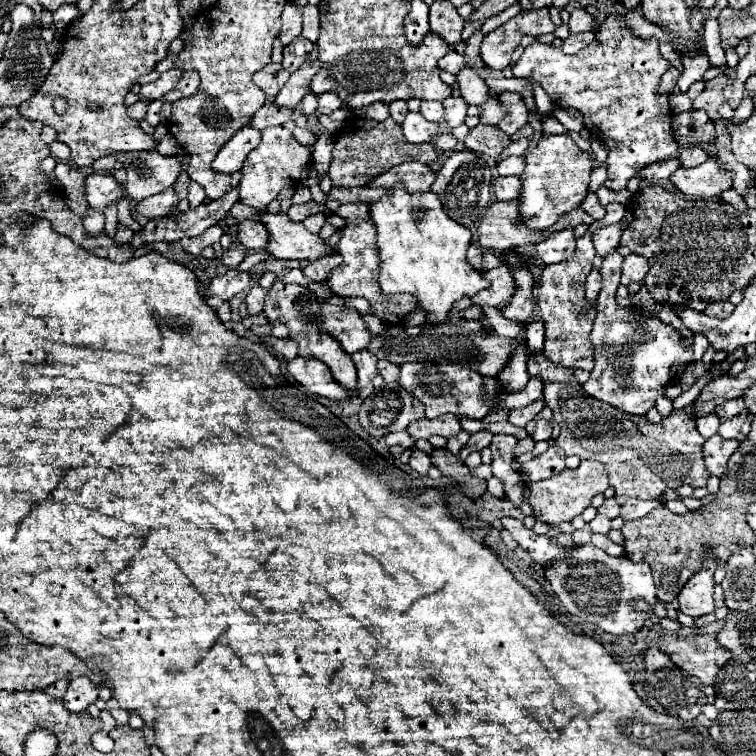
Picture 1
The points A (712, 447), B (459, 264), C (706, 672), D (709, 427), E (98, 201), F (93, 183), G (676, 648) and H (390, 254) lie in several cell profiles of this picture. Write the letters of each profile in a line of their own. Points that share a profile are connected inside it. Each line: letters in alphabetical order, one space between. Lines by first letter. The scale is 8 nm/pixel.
A
B H
C G
D
E F

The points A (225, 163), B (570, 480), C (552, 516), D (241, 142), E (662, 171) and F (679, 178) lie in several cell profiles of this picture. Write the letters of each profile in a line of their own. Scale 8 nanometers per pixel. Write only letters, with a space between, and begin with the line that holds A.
A D
B C
E
F

